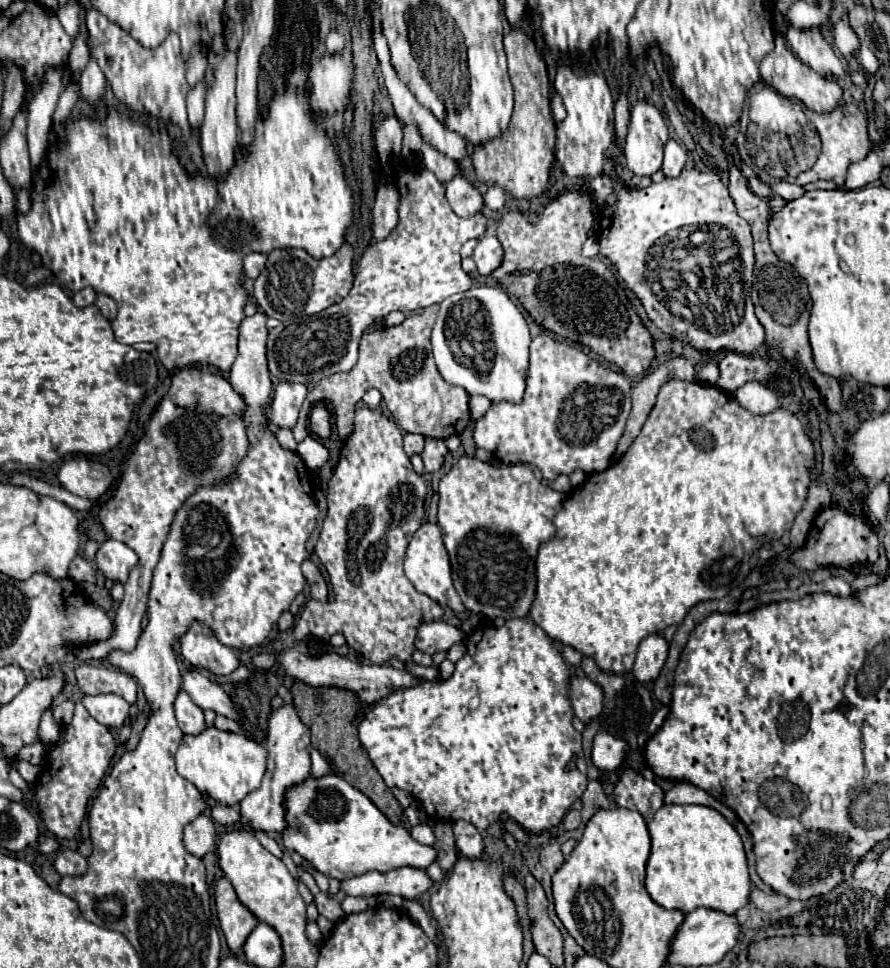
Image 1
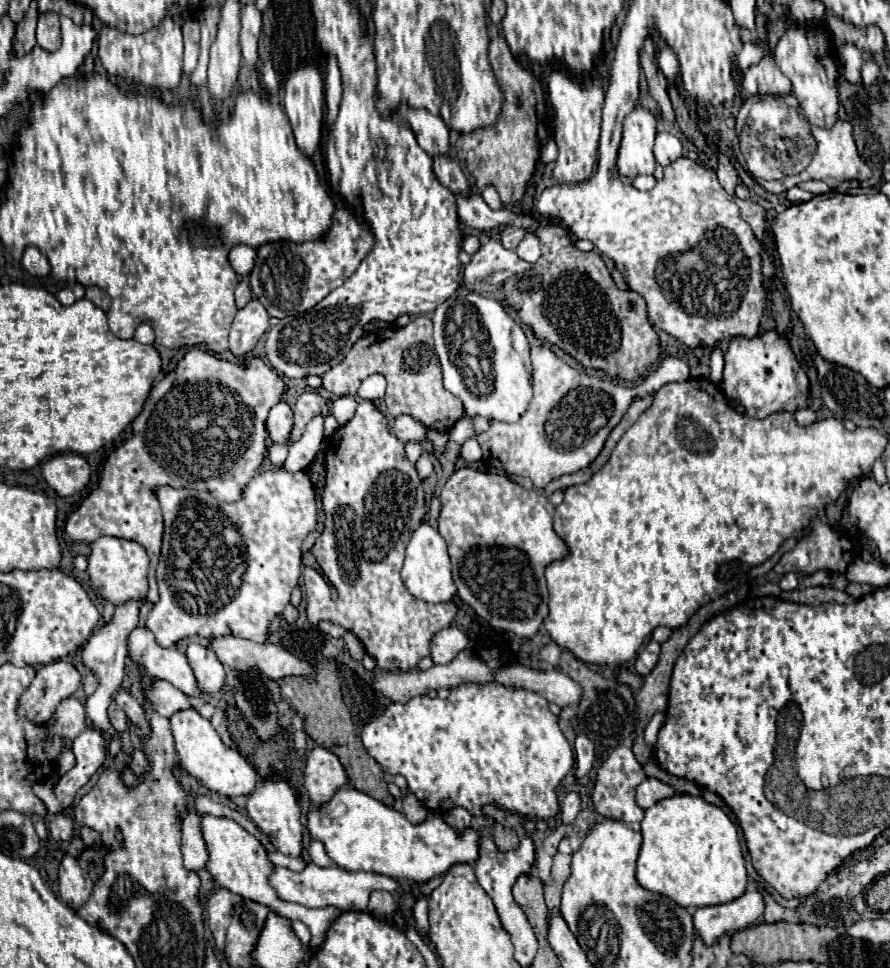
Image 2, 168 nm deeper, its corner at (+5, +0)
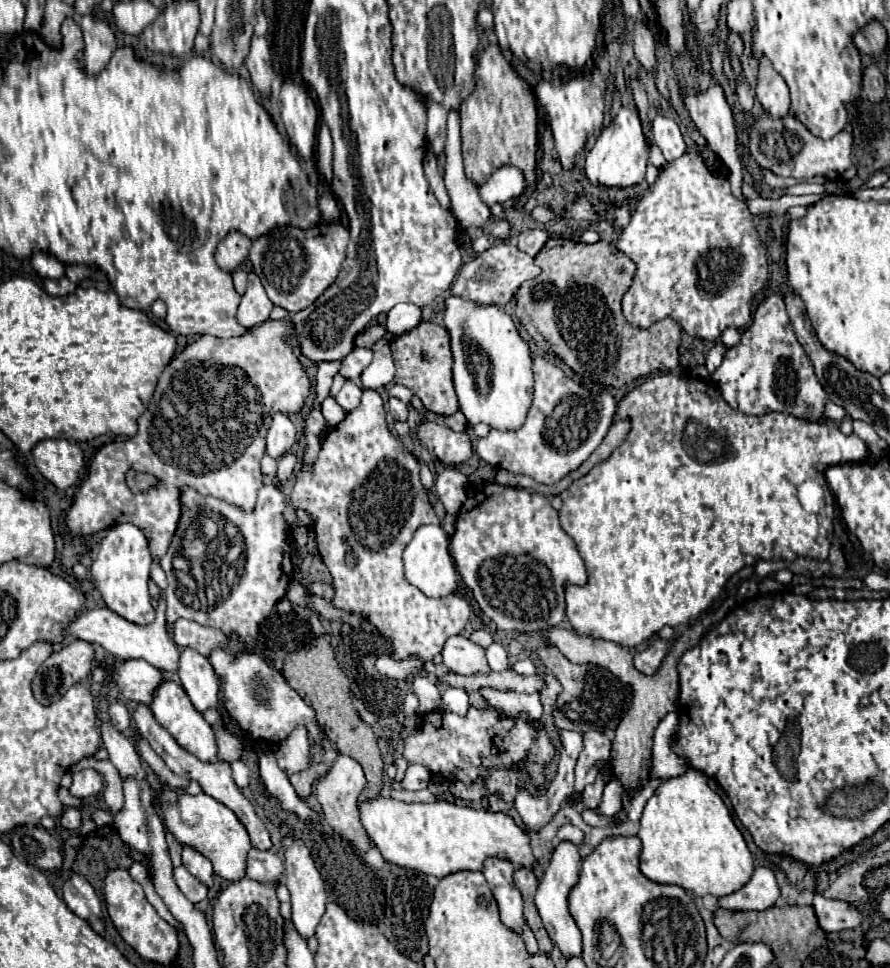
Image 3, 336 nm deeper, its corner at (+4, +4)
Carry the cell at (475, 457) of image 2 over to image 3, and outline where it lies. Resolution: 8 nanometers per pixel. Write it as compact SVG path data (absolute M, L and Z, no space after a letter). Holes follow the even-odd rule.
M458 296L446 298L444 326L450 332L450 344L454 354L454 386L468 424L476 426L480 422L496 430L518 430L532 404L532 356L528 344L520 338L512 318L498 306L478 306L474 302L462 300Z

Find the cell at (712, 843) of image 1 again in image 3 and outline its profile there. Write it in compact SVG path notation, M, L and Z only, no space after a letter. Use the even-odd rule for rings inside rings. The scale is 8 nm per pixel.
M688 768L684 774L664 780L652 798L646 802L638 838L642 842L642 856L640 856L640 870L646 878L660 882L660 884L678 884L694 896L728 896L740 890L754 872L754 856L748 850L744 836L736 828L726 804L722 798L708 786L708 778L704 772L696 768Z

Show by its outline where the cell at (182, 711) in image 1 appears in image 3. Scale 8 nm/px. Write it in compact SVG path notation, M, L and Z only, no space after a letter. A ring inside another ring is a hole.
M126 660L114 670L114 686L126 698L140 704L152 700L152 692L164 678L158 668L150 666L146 660Z

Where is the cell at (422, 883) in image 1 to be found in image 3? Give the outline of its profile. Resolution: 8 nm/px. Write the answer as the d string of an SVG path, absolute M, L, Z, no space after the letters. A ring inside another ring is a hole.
M250 848L250 852L246 854L246 876L248 878L258 880L258 882L278 884L282 872L284 872L282 862L272 850L260 852L256 848Z

